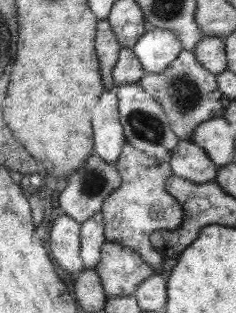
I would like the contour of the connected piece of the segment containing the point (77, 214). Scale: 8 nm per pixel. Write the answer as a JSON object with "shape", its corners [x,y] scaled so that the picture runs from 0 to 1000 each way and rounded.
{"shape":[[[394,489],[364,524],[284,572],[288,588],[250,626],[254,665],[267,681],[326,703],[326,712],[360,712],[390,687],[428,681],[445,636],[504,604],[517,578],[521,562],[483,524],[458,524]]]}

